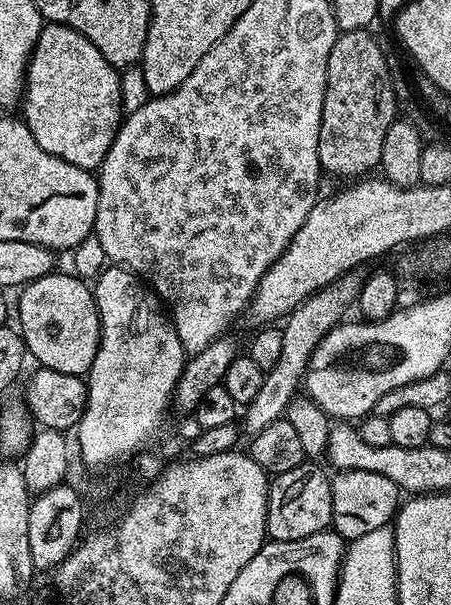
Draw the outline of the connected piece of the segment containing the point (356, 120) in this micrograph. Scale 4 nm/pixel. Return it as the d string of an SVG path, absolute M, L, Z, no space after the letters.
M369 29L364 30L347 30L339 33L336 44L332 44L332 56L328 56L328 76L326 77L326 91L324 92L324 108L320 116L320 136L318 137L318 162L323 168L323 171L328 175L335 174L338 178L350 178L346 180L358 180L369 170L377 171L382 161L382 149L384 148L384 135L388 133L388 128L396 120L396 109L392 88L390 87L392 72L390 66L386 63L386 54L382 51L382 46L376 39L370 35Z

